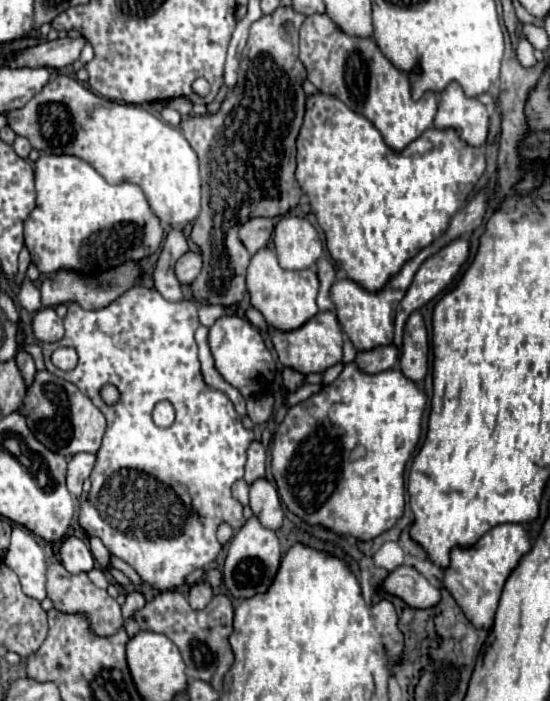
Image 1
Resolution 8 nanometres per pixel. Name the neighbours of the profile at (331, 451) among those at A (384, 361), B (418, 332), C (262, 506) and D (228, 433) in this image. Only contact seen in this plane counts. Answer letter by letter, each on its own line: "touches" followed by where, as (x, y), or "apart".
A: touches (372, 373)
B: touches (406, 376)
C: touches (278, 494)
D: apart

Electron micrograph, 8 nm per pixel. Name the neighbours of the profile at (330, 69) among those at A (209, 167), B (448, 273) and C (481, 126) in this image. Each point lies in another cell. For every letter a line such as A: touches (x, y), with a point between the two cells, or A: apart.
A: touches (298, 49)
B: apart
C: touches (437, 110)

